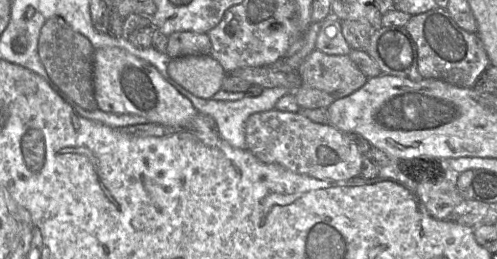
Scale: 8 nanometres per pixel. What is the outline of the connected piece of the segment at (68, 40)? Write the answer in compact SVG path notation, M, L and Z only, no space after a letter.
M61 16L48 18L38 39L38 55L49 78L81 108L99 109L94 94L93 71L95 49L81 33L75 31Z

